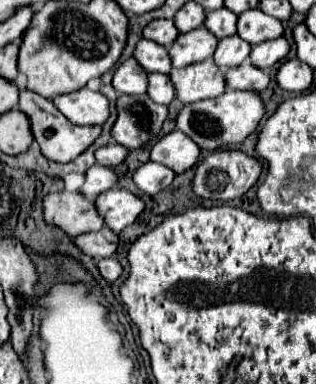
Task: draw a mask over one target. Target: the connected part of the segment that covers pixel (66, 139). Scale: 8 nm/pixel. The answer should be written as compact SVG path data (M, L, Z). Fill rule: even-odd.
M26 88L20 90L20 104L18 104L18 108L22 112L26 112L26 116L30 118L30 128L32 128L34 140L42 148L42 154L46 154L54 162L70 162L70 160L74 160L90 144L94 144L94 140L102 134L102 126L76 126L76 124L70 124L66 120L66 116L62 116L56 110L52 100L46 100L46 98L42 98L36 92L30 92Z

